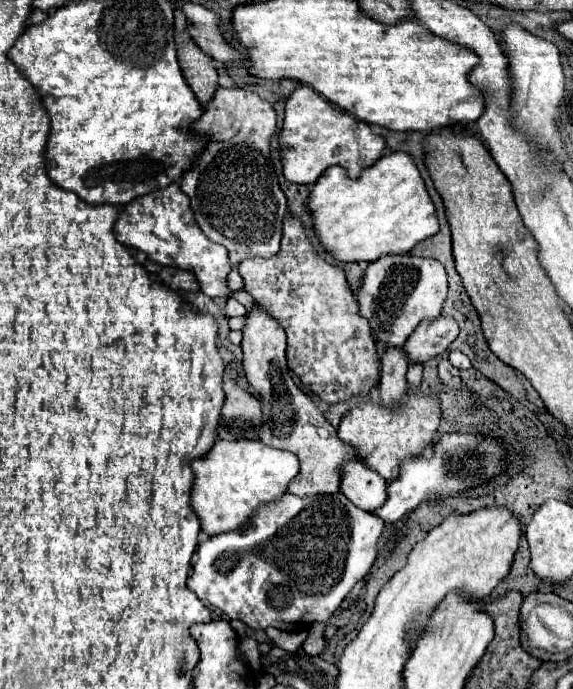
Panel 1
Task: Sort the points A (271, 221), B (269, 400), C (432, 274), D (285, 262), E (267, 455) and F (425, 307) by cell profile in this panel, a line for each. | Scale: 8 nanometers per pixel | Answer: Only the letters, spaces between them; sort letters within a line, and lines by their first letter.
A
B
C F
D
E

